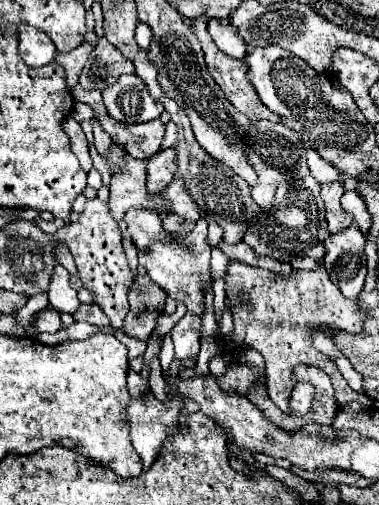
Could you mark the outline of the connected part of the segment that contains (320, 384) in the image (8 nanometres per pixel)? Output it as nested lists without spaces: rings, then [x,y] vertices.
[[[298,365],[294,369],[294,379],[302,381],[302,383],[310,383],[314,387],[314,401],[312,401],[312,409],[298,419],[300,425],[306,423],[322,423],[322,425],[332,425],[338,405],[334,401],[334,389],[330,383],[330,377],[320,371],[314,369],[310,365]]]

